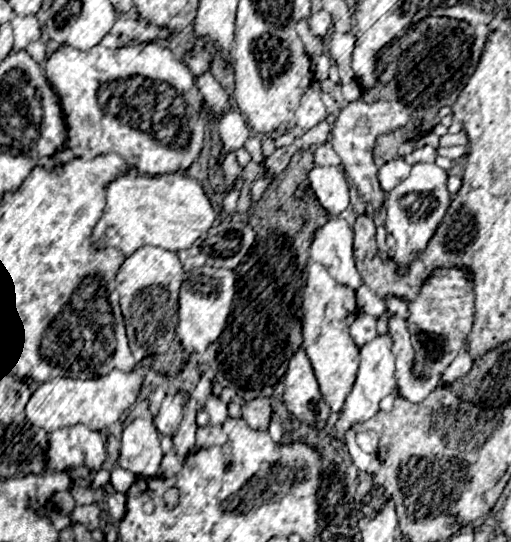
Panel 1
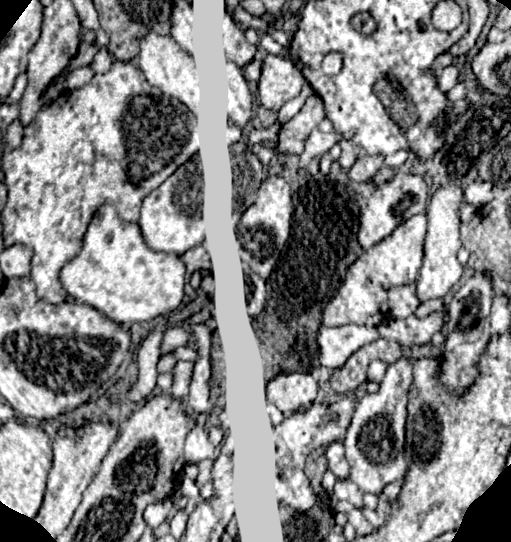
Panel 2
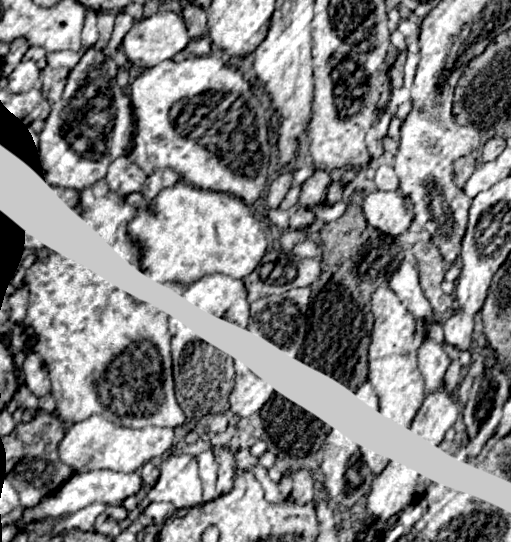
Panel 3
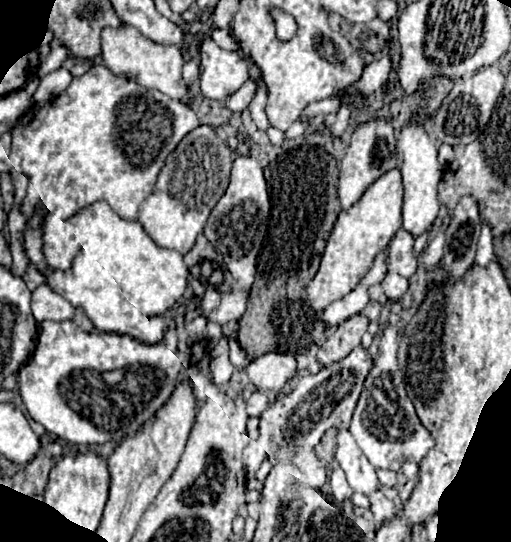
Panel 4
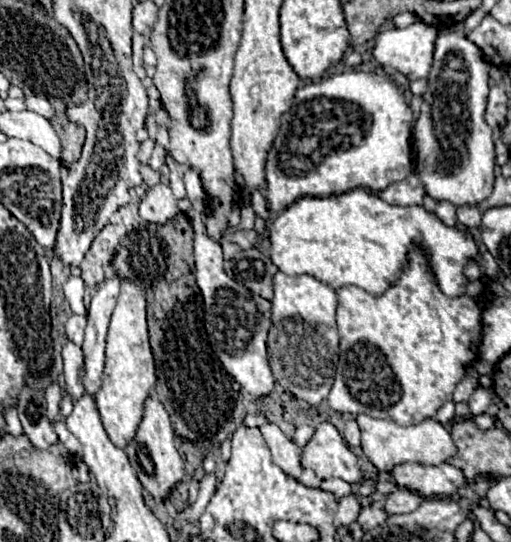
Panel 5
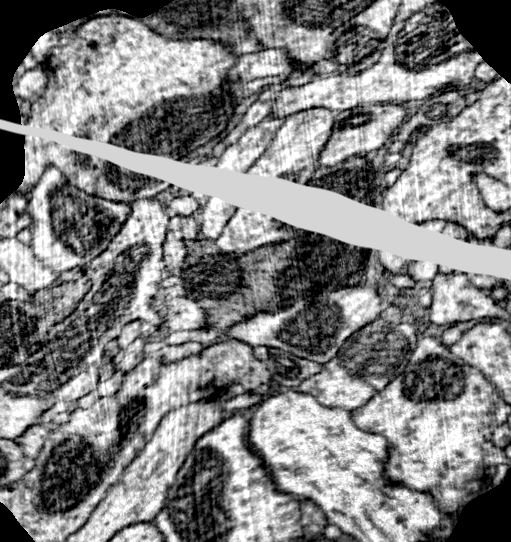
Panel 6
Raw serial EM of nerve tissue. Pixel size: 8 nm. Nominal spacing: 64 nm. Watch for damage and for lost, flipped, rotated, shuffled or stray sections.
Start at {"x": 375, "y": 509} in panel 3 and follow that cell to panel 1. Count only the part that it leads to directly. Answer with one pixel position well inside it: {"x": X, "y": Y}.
{"x": 375, "y": 375}

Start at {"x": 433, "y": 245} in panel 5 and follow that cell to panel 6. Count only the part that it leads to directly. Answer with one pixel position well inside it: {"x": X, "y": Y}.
{"x": 327, "y": 456}

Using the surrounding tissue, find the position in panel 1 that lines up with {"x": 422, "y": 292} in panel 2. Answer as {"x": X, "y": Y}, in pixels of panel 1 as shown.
{"x": 373, "y": 353}

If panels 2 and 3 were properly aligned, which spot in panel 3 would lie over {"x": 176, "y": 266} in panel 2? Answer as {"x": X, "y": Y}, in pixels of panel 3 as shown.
{"x": 246, "y": 271}

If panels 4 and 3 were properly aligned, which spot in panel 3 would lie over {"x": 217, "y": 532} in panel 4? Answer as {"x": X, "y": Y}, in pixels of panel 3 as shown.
{"x": 381, "y": 53}

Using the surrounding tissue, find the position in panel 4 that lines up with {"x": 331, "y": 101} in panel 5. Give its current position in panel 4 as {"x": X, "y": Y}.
{"x": 89, "y": 418}

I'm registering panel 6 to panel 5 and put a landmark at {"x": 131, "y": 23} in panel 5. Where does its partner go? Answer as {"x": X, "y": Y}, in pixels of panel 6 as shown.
{"x": 26, "y": 424}

